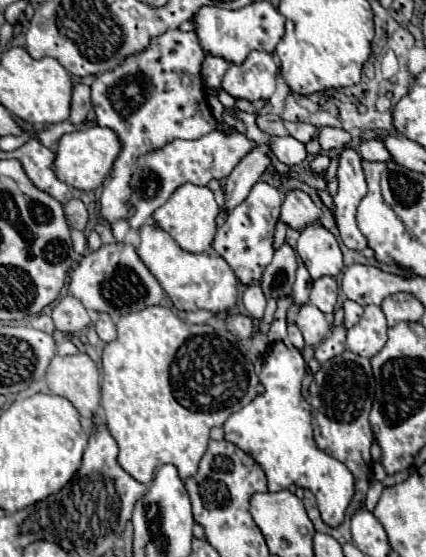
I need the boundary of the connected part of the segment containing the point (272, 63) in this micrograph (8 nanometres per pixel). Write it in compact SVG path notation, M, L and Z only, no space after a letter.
M250 52L242 64L230 64L222 78L222 88L244 100L268 100L276 90L278 64L268 52Z

